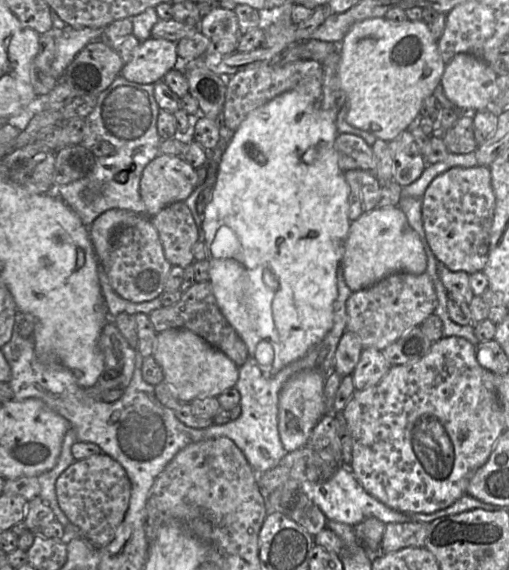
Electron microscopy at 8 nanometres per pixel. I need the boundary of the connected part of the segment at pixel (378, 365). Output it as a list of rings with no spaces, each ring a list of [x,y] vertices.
[[[364,347],[360,359],[351,373],[355,390],[363,390],[376,385],[387,373],[391,365],[381,350]]]

